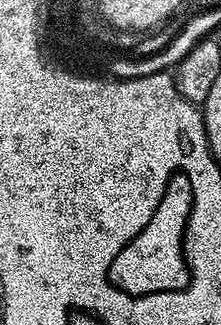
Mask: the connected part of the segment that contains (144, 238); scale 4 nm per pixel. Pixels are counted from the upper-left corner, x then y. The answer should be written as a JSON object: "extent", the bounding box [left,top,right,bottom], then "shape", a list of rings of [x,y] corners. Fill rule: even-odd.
{"extent":[110,172,193,297],"shape":[[[183,172],[173,174],[168,179],[167,188],[159,203],[152,210],[151,220],[147,222],[146,228],[137,231],[135,237],[111,262],[110,283],[136,297],[184,290],[191,278],[183,239],[192,204],[193,186],[188,175]]]}

